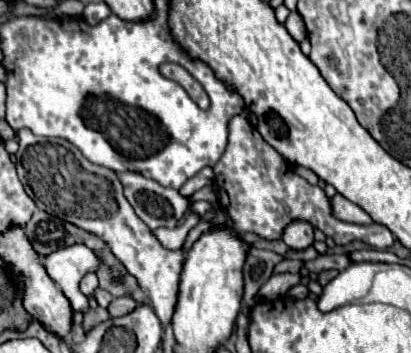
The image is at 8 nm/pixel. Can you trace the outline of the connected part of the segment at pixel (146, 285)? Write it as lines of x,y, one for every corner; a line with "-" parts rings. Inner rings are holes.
22,128
18,130
18,142
18,176
32,188
32,198
38,204
38,208
58,216
60,220
68,220
70,224
76,224
78,228
84,228
94,236
100,236
100,240
104,240
112,254
124,264
128,274
132,274
138,280
140,290
152,304
162,326
170,326
178,300
178,282
184,264
184,252
190,250
190,246
194,244
194,240
200,238
202,232
210,230
214,224
226,222
228,218
224,216
224,212
220,210
218,216
210,222
200,220
198,226
190,230
180,250
168,250
158,242
154,232
136,216
134,208
128,204
124,196
124,186
120,184
114,170
88,162
82,156
82,152
68,140
46,140

